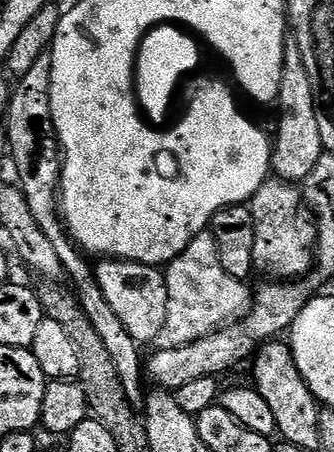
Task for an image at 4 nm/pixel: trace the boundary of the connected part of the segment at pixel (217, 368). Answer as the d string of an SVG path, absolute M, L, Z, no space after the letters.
M263 282L259 289L254 289L253 299L249 304L249 311L238 322L232 323L230 326L221 328L217 332L212 332L210 336L201 338L192 344L186 344L180 348L160 347L160 352L155 352L145 364L145 372L151 380L163 390L174 390L181 386L187 385L189 382L195 381L197 378L209 378L210 376L222 377L222 372L227 372L230 368L241 363L247 355L250 357L264 342L274 341L279 336L286 333L293 326L293 322L297 318L297 314L301 314L301 310L306 306L308 300L313 295L313 289L309 285L303 284L307 282Z

